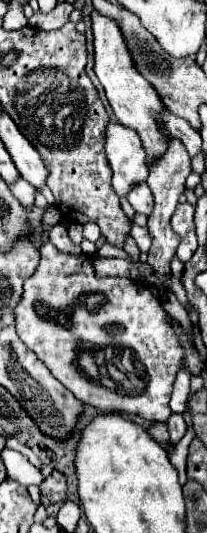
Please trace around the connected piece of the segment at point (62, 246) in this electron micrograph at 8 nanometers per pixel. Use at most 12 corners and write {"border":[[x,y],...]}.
{"border":[[62,224],[50,228],[48,240],[58,250],[74,250],[80,254],[80,246],[72,244]]}

